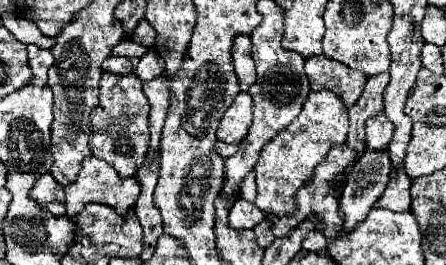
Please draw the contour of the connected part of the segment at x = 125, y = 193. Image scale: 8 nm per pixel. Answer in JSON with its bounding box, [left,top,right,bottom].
[65,157,141,217]

